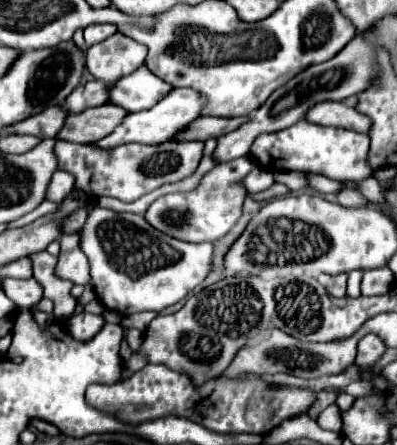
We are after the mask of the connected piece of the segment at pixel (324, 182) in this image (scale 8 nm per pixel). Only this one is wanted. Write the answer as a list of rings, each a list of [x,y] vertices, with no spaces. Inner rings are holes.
[[[307,174],[305,178],[307,178],[307,188],[313,192],[319,192],[319,194],[327,194],[327,192],[337,194],[339,192],[341,182],[337,182],[337,180],[329,180],[325,176],[315,176],[315,174],[311,174],[311,176]]]

